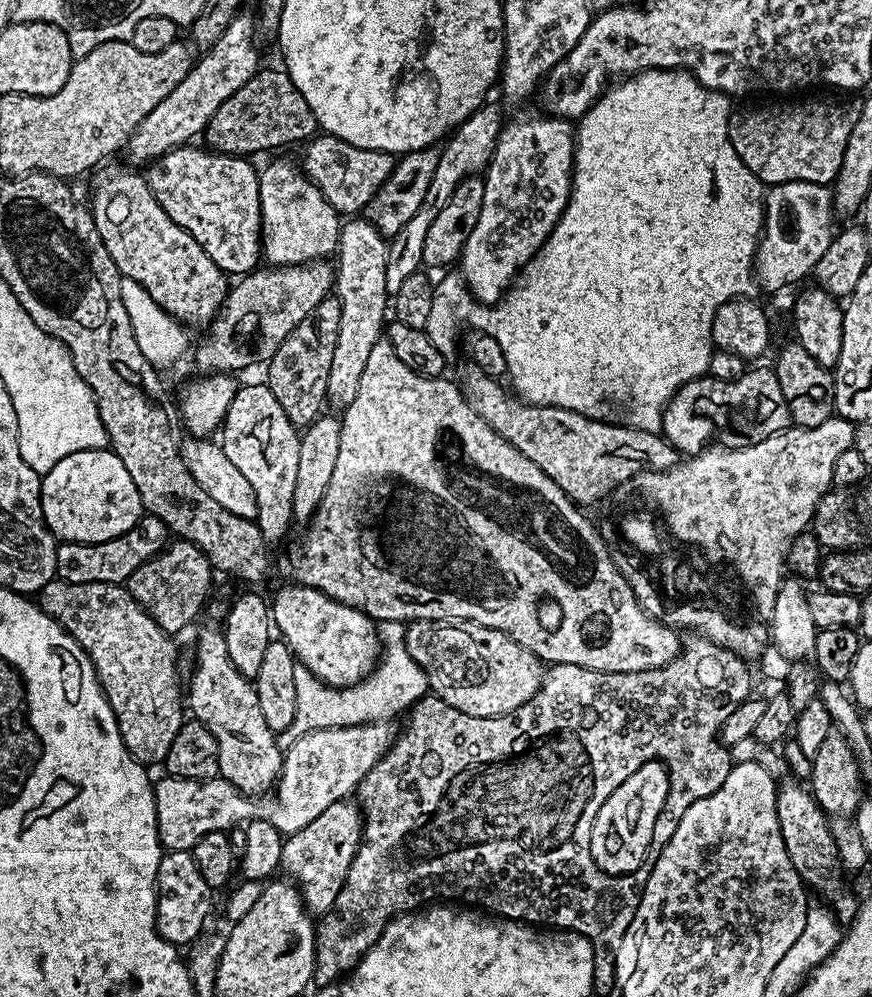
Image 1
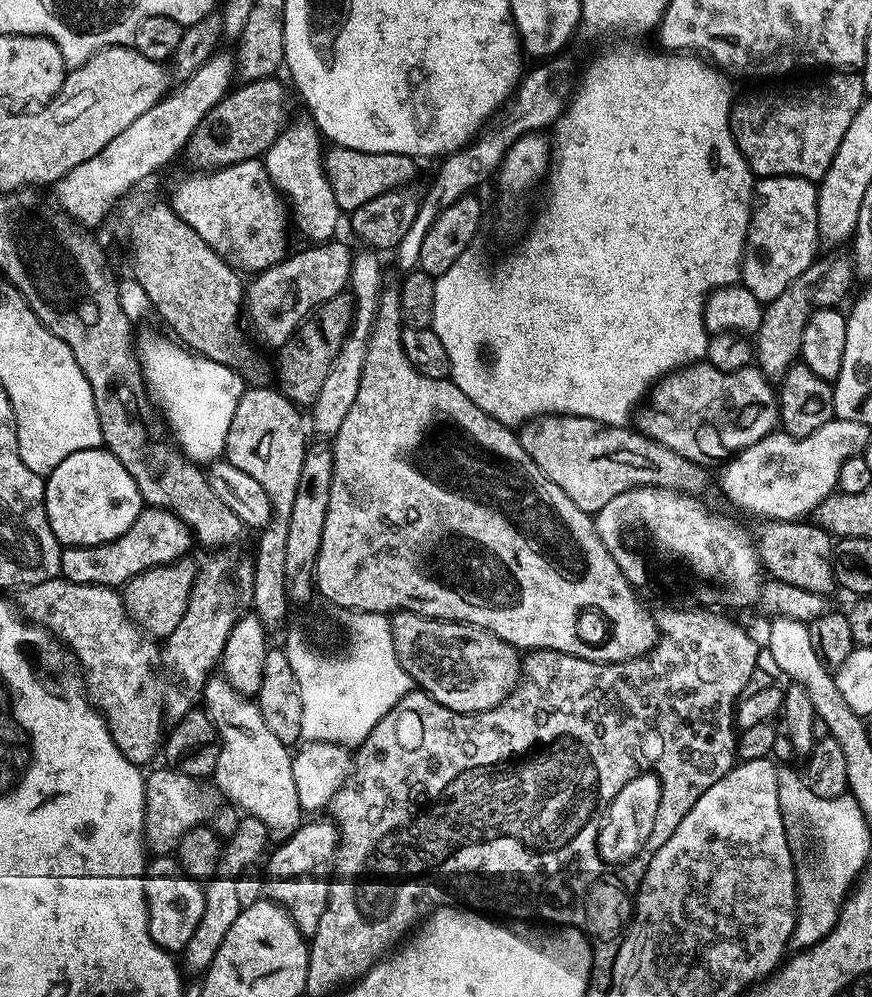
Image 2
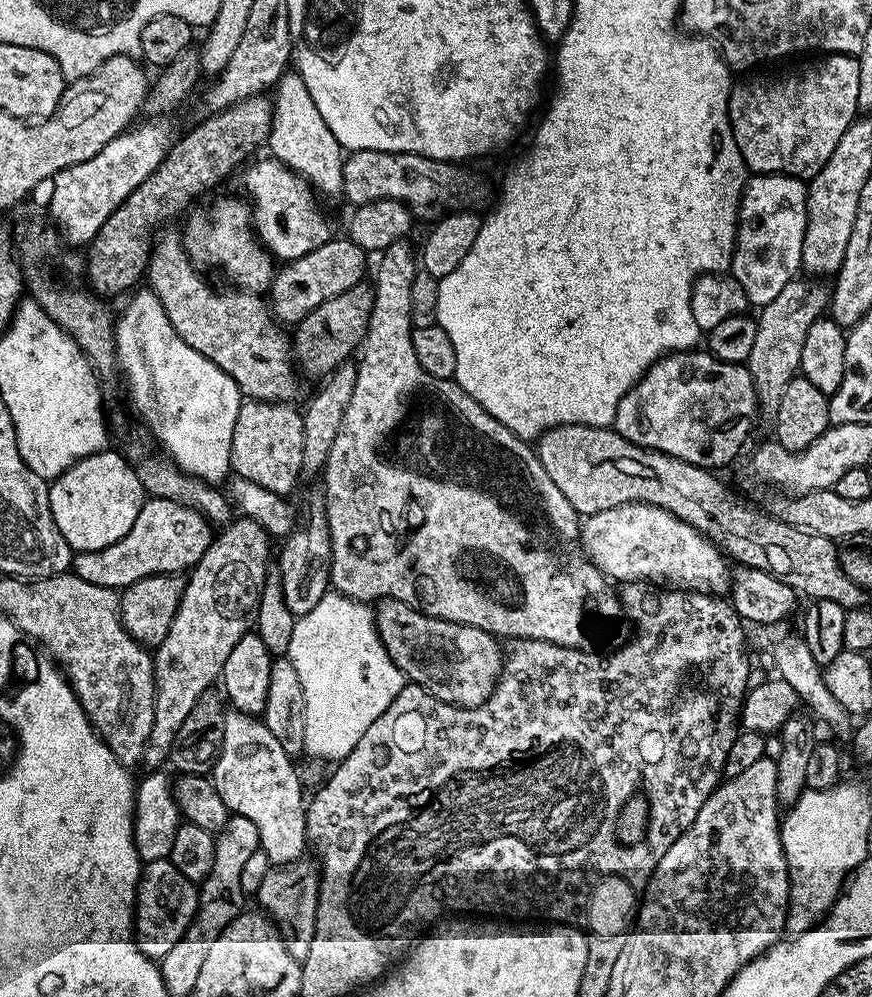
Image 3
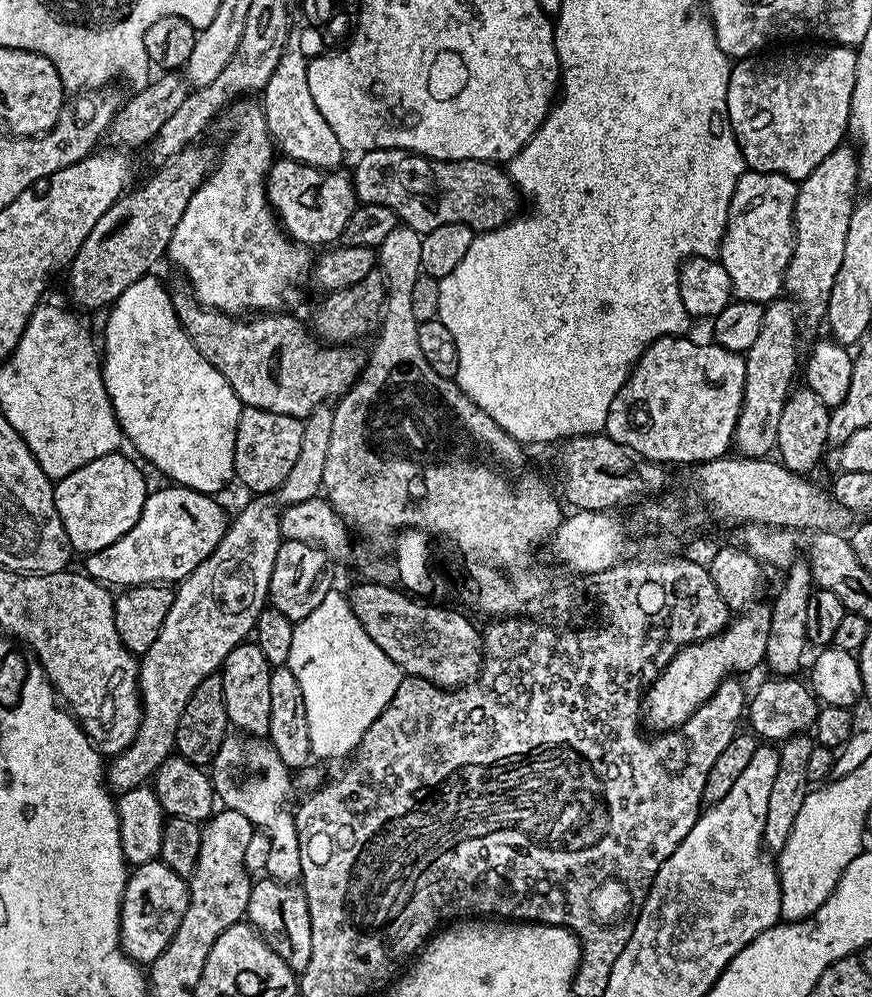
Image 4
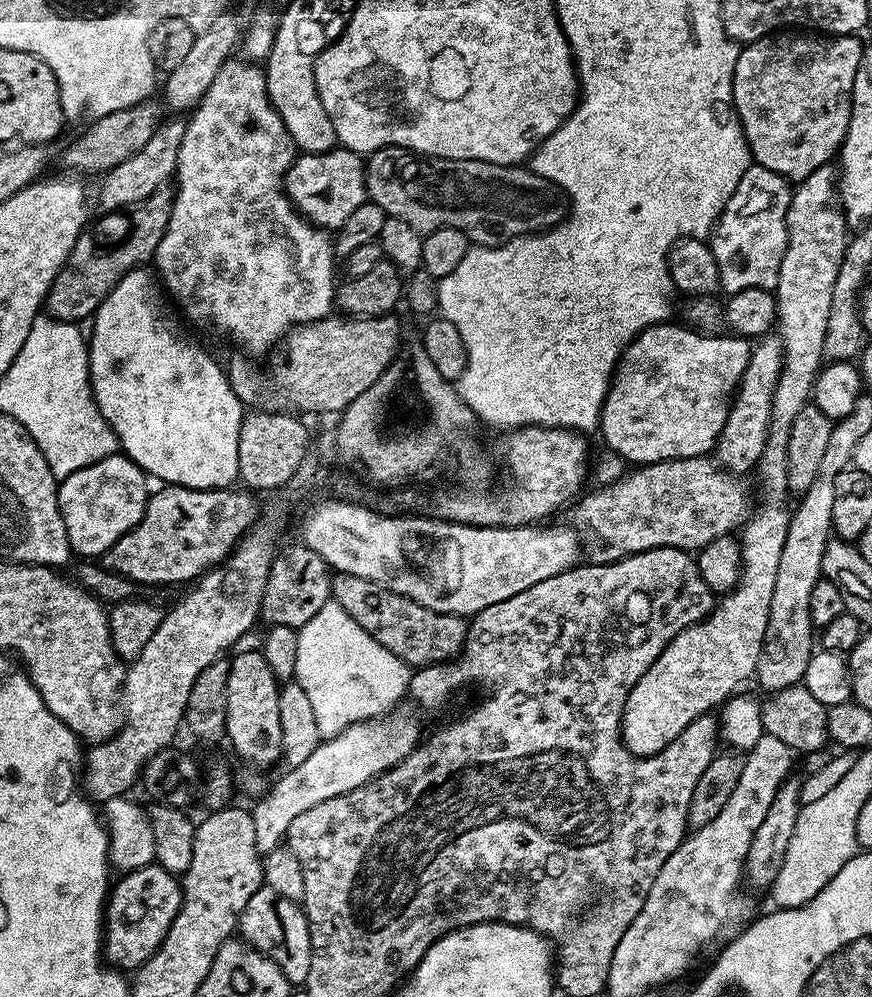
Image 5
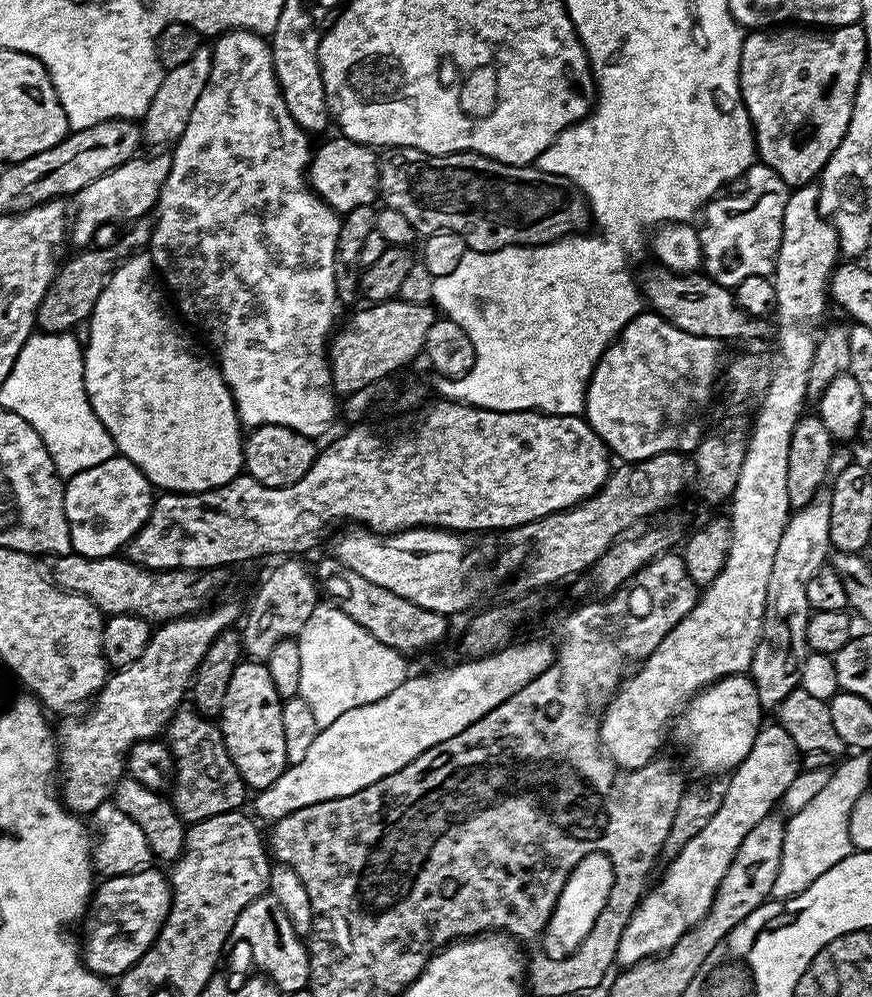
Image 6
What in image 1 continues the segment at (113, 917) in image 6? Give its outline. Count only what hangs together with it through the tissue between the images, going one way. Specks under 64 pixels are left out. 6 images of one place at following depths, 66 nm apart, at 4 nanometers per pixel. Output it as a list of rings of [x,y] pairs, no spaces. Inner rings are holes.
[[[165,851],[160,857],[156,875],[156,929],[160,932],[160,937],[177,946],[188,946],[192,941],[201,939],[203,932],[200,931],[203,930],[204,923],[212,912],[212,896],[214,896],[214,890],[208,885],[206,878],[202,878],[191,851]]]

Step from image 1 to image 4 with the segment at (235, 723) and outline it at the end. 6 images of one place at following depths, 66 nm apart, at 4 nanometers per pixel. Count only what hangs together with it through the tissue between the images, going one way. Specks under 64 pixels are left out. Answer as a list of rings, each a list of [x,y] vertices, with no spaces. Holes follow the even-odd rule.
[[[229,734],[225,736],[218,754],[212,759],[210,775],[217,801],[224,808],[246,814],[252,825],[267,832],[270,838],[270,854],[264,867],[267,879],[283,884],[297,883],[302,870],[302,854],[298,850],[296,818],[293,809],[288,809],[294,776],[282,762],[278,750],[274,750],[267,739],[258,736]]]

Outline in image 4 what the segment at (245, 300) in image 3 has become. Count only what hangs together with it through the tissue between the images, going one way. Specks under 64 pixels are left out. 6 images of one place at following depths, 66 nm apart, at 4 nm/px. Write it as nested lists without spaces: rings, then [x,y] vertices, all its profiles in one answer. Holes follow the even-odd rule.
[[[183,291],[172,292],[172,305],[180,319],[180,325],[186,330],[190,342],[194,342],[198,354],[202,354],[202,358],[206,358],[206,362],[210,362],[210,366],[214,366],[214,370],[218,370],[218,374],[230,382],[243,407],[303,418],[309,416],[315,408],[343,396],[360,377],[366,360],[352,349],[355,347],[325,346],[309,329],[308,333],[303,322],[295,320],[292,314],[260,314],[241,322],[224,312],[213,312],[211,308],[205,308],[191,291]]]

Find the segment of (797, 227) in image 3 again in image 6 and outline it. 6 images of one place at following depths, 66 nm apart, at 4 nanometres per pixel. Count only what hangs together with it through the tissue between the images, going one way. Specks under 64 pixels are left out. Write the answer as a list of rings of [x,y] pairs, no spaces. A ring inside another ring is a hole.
[[[755,163],[746,173],[748,189],[740,192],[737,196],[717,195],[715,200],[708,201],[708,205],[702,209],[702,221],[704,225],[699,225],[700,241],[702,242],[702,254],[704,255],[703,271],[714,282],[722,286],[735,290],[738,282],[743,282],[745,278],[755,276],[771,277],[776,270],[776,255],[778,246],[782,238],[782,214],[786,210],[788,184],[774,174],[762,163]]]

